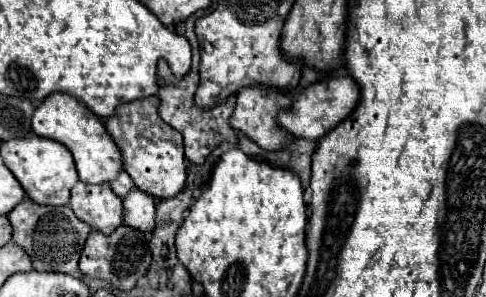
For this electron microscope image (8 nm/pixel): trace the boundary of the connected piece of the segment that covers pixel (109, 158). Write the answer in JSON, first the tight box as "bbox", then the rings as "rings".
{"bbox":[30,94,122,184],"rings":[[[50,94],[46,100],[42,100],[42,104],[32,114],[30,128],[42,138],[50,138],[64,144],[74,156],[80,180],[86,184],[112,182],[122,170],[122,156],[114,140],[106,132],[102,120],[68,94]]]}

